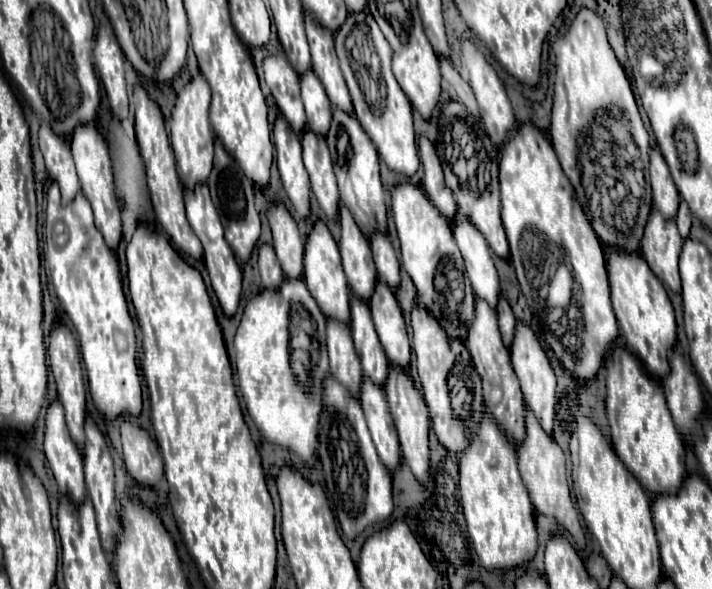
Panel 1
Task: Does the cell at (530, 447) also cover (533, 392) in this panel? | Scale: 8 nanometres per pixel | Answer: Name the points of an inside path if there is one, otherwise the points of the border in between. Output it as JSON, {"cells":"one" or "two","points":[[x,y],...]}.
{"cells":"two","points":[[527,409],[530,409],[530,411],[534,413],[536,419],[538,420],[538,423],[540,423],[541,425],[541,428],[548,435],[551,435]]}

